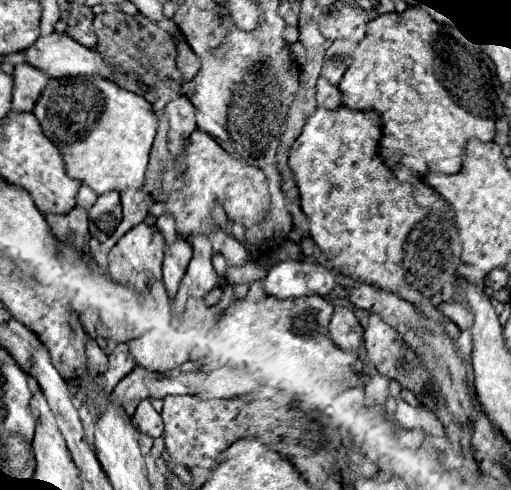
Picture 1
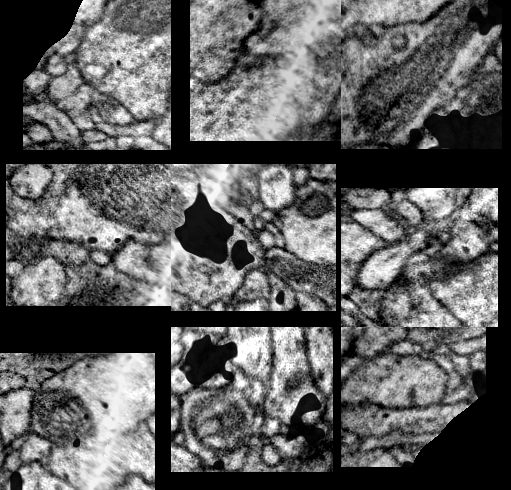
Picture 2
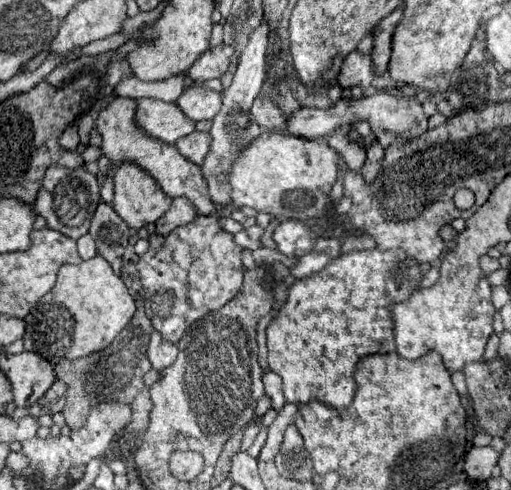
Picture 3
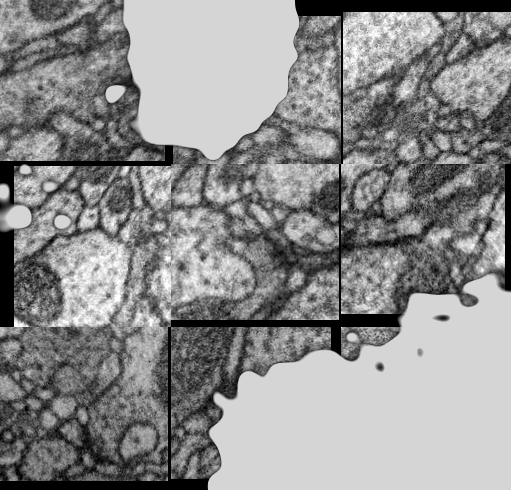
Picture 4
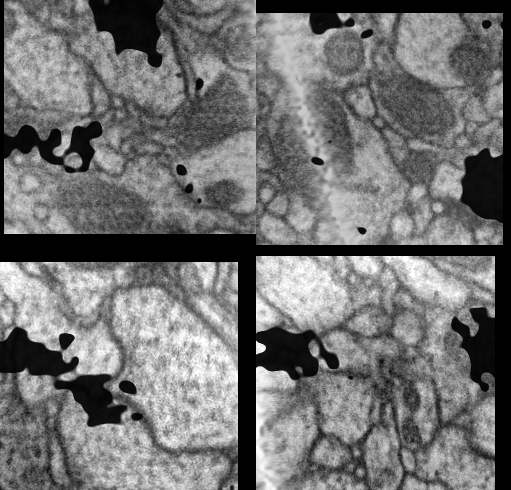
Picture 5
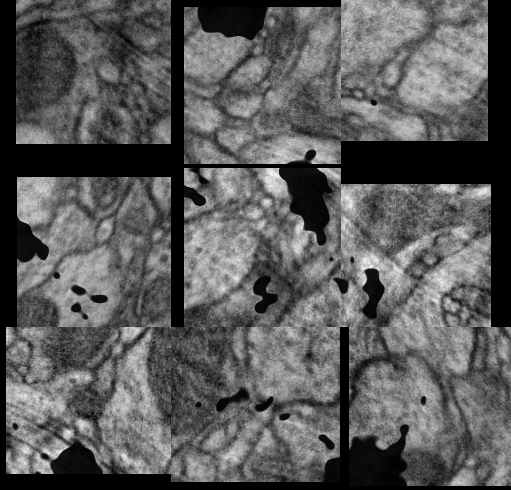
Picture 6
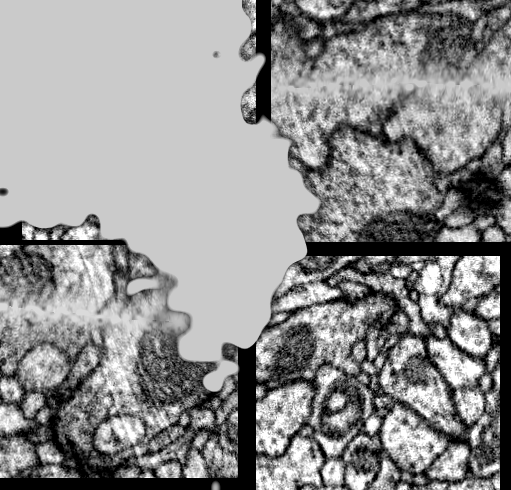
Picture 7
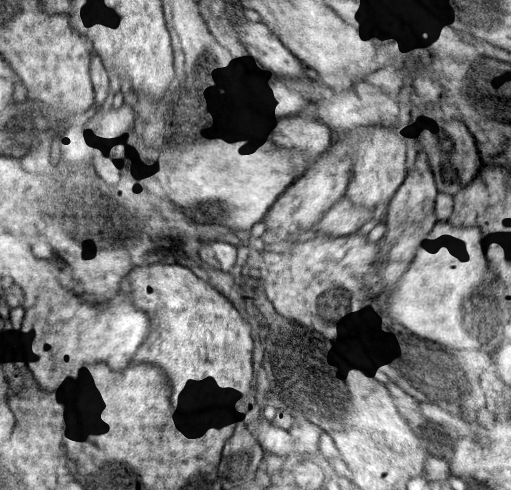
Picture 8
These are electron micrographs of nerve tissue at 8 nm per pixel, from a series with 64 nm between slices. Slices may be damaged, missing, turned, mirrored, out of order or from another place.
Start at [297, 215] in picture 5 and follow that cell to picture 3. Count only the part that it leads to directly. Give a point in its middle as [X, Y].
[244, 470]

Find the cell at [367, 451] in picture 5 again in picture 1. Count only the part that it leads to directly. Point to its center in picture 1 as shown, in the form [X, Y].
[106, 214]

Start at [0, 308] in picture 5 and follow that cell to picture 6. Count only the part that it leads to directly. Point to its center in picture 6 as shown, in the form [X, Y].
[450, 304]

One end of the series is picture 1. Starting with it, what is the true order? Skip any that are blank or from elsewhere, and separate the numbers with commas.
1, 4, 7, 2, 3, 6, 8, 5

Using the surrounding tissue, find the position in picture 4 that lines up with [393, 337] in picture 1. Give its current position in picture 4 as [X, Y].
[411, 197]

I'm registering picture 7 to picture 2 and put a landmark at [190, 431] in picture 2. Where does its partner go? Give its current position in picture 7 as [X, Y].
[316, 426]

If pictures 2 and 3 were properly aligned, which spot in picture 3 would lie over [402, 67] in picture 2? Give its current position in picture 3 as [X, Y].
[444, 185]

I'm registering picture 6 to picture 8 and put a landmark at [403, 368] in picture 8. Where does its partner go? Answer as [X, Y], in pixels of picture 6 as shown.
[95, 341]

